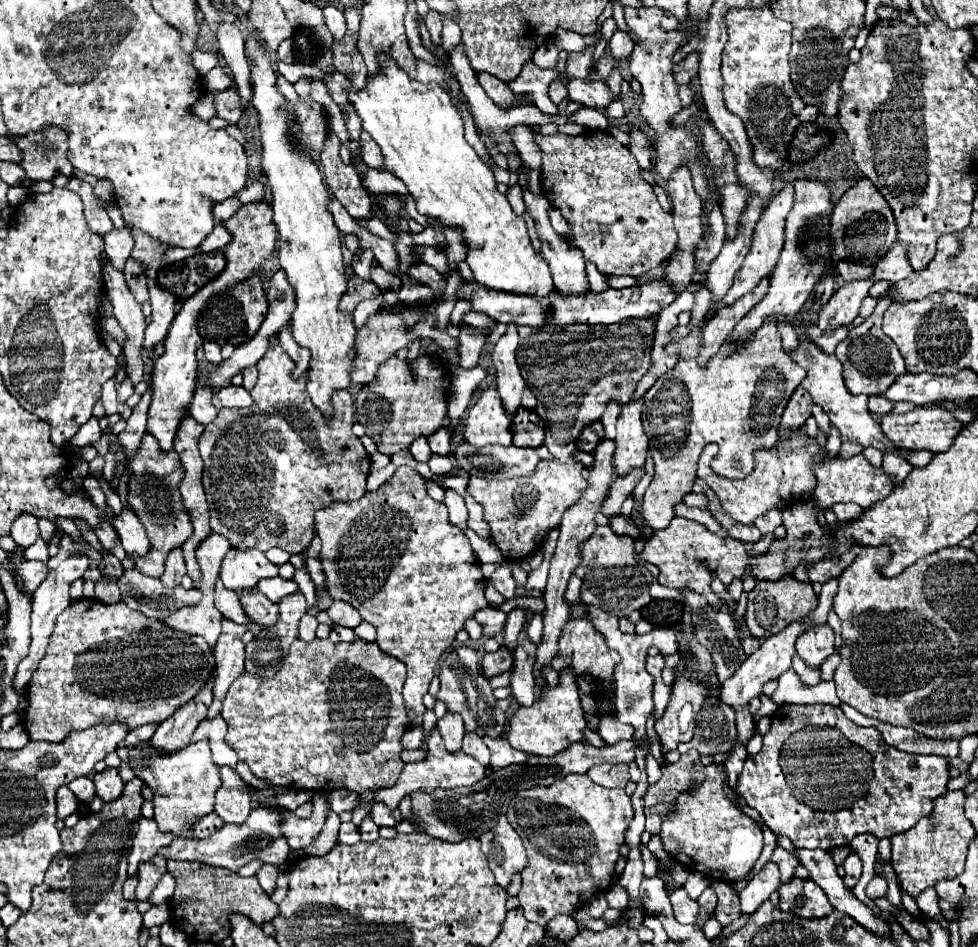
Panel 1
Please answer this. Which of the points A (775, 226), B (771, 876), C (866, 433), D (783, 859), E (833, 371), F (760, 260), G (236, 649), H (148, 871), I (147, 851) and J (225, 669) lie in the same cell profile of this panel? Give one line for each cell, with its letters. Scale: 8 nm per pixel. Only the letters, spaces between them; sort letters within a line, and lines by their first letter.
A F
B
C E
D
G J
H
I

